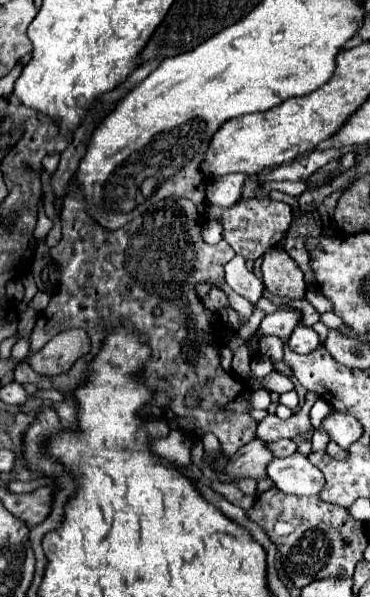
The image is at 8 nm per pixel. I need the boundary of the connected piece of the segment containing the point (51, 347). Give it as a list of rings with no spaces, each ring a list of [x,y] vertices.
[[[81,328],[59,332],[39,352],[25,358],[31,368],[41,376],[57,376],[71,370],[71,366],[91,350],[89,336]]]

